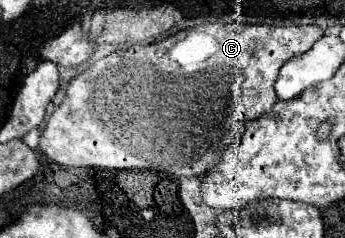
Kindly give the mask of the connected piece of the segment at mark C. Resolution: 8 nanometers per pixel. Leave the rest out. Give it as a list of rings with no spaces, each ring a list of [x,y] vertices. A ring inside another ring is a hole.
[[[203,24],[181,30],[153,44],[137,44],[91,62],[75,76],[63,102],[47,120],[39,150],[61,166],[89,166],[111,170],[165,170],[175,176],[201,176],[243,134],[245,122],[271,110],[277,102],[273,84],[279,68],[293,56],[307,52],[323,30],[309,26]]]

